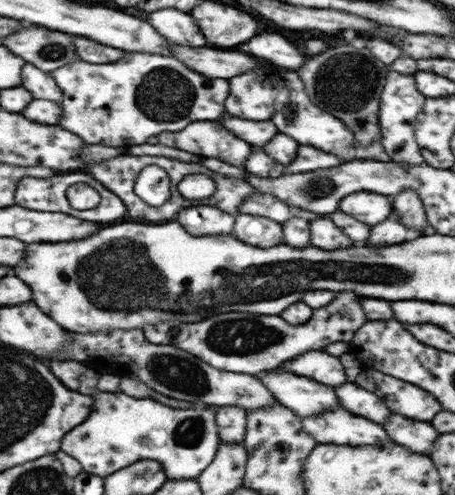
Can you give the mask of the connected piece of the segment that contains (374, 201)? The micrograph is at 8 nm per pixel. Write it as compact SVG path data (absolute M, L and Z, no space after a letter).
M359 191L357 195L349 195L349 199L345 199L345 207L341 207L341 211L349 211L349 215L357 215L357 219L361 219L363 223L377 225L389 217L391 203L385 195Z

